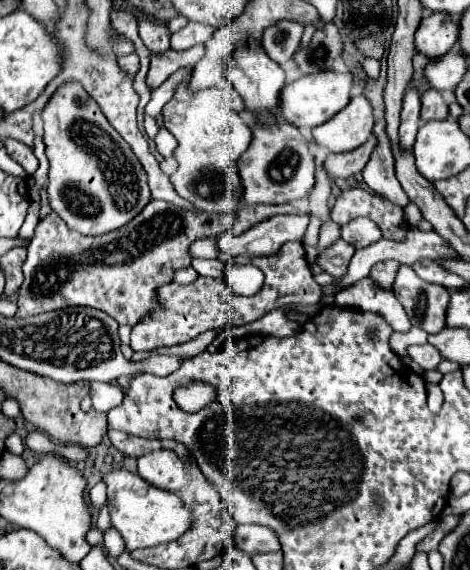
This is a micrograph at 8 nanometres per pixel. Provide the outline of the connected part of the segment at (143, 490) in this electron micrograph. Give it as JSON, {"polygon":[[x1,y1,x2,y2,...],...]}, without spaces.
{"polygon":[[116,469,104,475,108,487,108,507,112,517,112,527,116,527,126,543,128,551,140,547,154,547,178,539,192,527,192,511,182,503,176,493,158,489,126,469]]}

